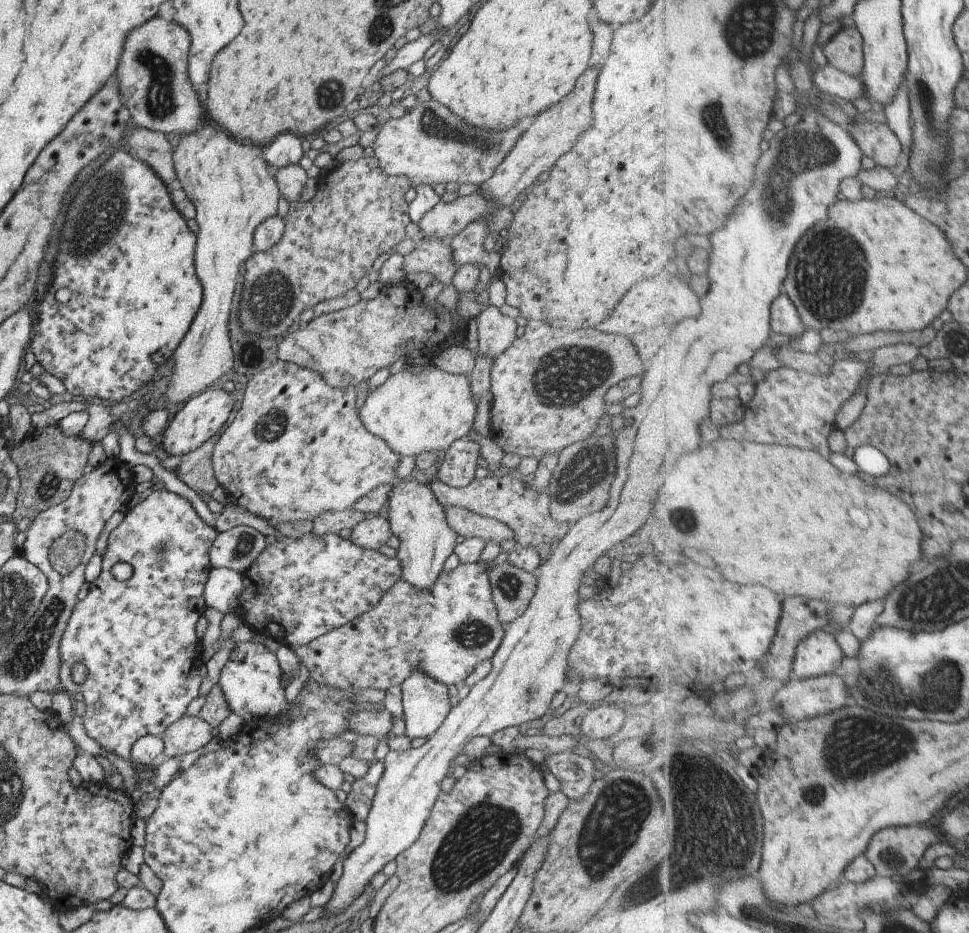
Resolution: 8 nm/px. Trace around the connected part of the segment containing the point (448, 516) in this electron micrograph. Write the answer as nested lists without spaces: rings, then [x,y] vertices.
[[[441,506],[447,526],[457,535],[465,538],[481,538],[483,541],[495,541],[497,544],[513,539],[513,532],[507,526],[493,518],[469,512],[461,506]]]

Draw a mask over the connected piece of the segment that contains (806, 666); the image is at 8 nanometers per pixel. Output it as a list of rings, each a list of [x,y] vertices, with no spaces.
[[[817,630],[799,644],[793,662],[793,675],[805,679],[840,673],[844,658],[835,636]]]

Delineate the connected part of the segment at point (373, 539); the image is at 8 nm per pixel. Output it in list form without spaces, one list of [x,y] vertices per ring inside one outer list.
[[[378,516],[375,518],[364,518],[352,530],[349,542],[363,549],[378,550],[380,546],[385,545],[391,536],[387,519]]]

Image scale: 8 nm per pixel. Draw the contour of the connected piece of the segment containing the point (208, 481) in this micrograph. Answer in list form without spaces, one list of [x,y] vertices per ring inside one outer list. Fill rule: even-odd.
[[[215,434],[201,446],[197,446],[196,450],[191,450],[188,454],[179,454],[179,456],[163,455],[161,450],[155,450],[155,457],[159,459],[159,464],[163,468],[173,470],[179,481],[195,493],[209,496],[209,500],[205,504],[215,516],[220,514],[224,508],[220,502],[211,497],[211,492],[218,484],[213,476],[209,458],[211,458],[217,438],[219,435]]]

